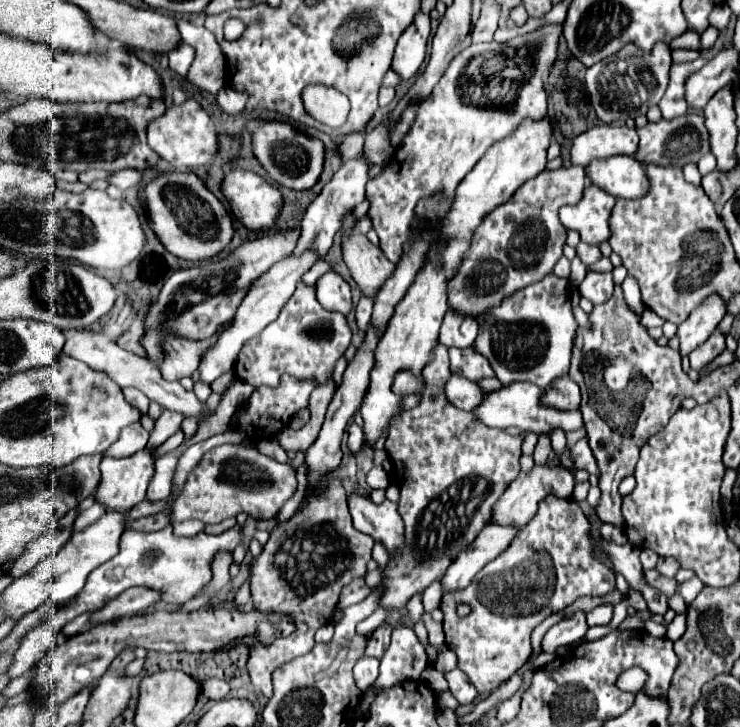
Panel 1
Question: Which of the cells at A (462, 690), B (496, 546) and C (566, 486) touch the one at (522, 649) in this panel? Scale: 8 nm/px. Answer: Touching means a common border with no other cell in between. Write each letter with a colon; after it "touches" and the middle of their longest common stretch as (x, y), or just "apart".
A: touches (468, 678)
B: touches (483, 566)
C: touches (538, 505)

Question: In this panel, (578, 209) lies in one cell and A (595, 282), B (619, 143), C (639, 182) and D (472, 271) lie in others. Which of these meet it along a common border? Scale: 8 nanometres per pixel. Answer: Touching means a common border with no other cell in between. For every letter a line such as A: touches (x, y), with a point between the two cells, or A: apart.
A: apart
B: apart
C: touches (603, 189)
D: touches (569, 204)

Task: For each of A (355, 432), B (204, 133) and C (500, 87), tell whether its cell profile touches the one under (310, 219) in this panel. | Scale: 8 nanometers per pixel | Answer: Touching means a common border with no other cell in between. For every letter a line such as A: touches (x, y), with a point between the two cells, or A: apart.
A: apart
B: apart
C: touches (364, 188)

